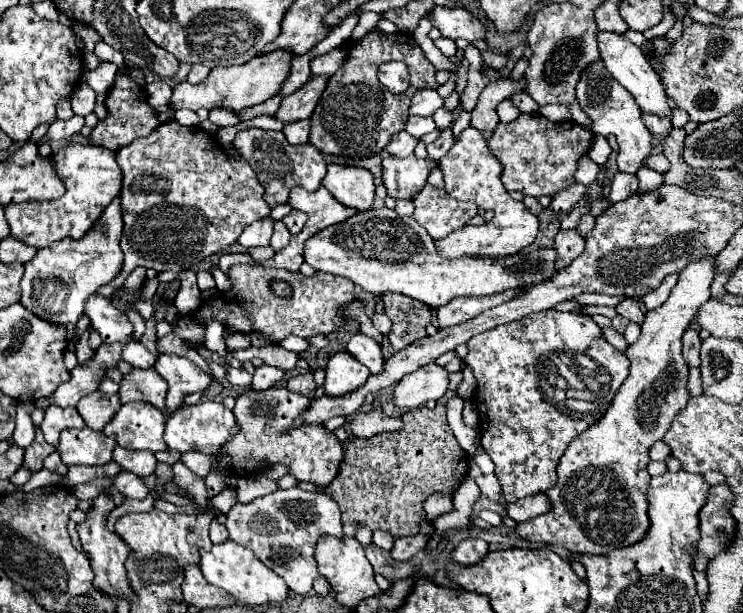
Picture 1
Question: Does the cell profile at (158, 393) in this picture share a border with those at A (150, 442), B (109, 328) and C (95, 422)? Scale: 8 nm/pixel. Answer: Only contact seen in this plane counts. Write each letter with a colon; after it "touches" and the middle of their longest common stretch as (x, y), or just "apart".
A: touches (145, 401)
B: apart
C: touches (119, 399)

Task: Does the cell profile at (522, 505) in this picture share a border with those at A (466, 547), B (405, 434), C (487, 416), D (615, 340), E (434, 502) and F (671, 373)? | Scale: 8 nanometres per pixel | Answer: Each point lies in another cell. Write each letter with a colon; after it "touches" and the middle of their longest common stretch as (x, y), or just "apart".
A: apart
B: apart
C: touches (524, 497)
D: apart
E: apart
F: touches (541, 513)

